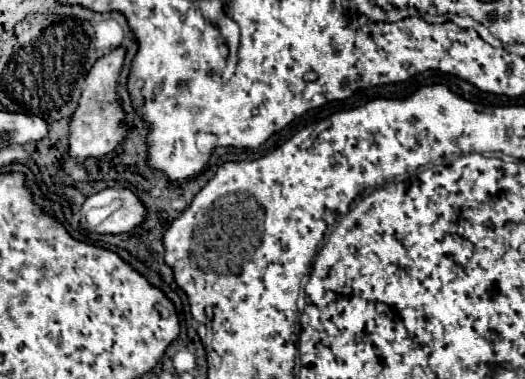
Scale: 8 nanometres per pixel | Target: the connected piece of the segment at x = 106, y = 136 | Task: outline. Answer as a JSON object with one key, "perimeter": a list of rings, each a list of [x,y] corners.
{"perimeter":[[[115,48],[107,56],[99,58],[87,72],[77,110],[75,114],[71,114],[71,120],[69,120],[69,156],[71,158],[87,160],[87,158],[105,156],[129,132],[127,126],[121,124],[123,110],[119,106],[119,96],[117,96],[117,80],[123,66],[123,58],[125,58],[125,50]]]}

